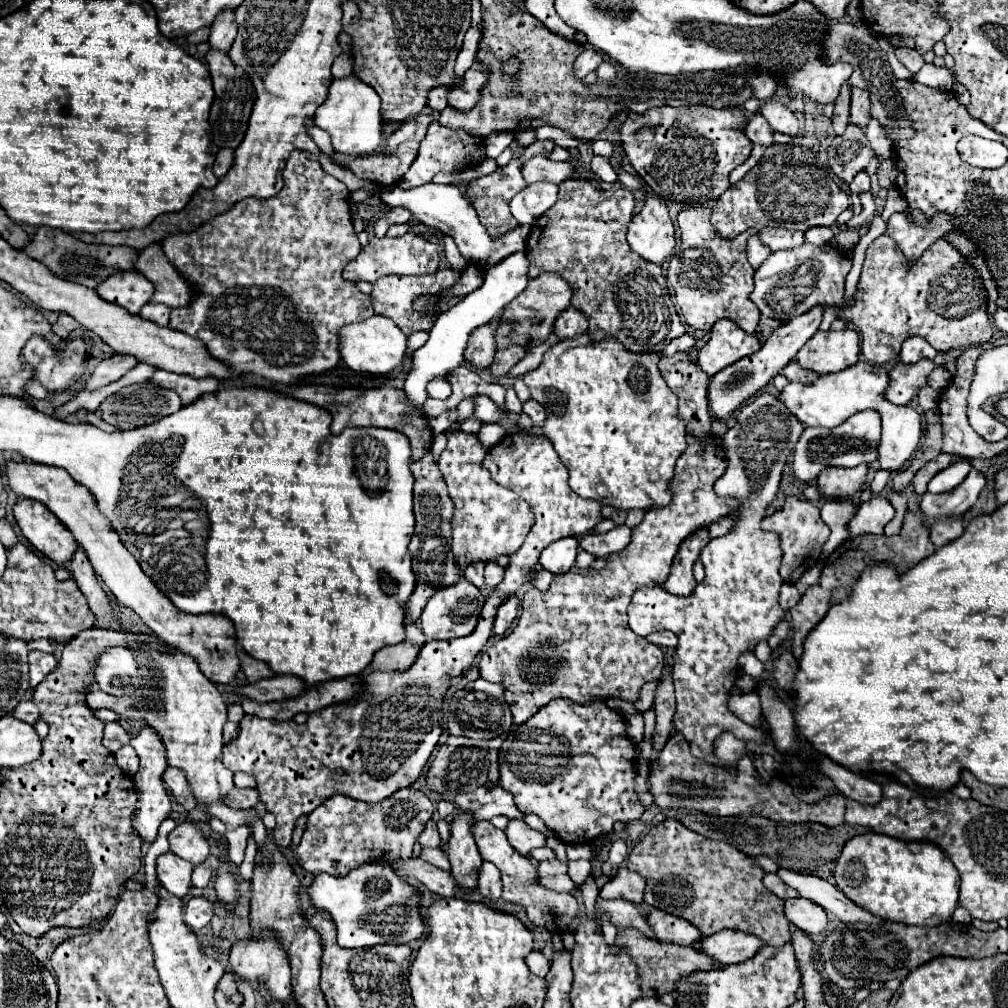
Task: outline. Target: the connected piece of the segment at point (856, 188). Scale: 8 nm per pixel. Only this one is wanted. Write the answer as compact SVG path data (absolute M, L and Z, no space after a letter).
M858 172L850 184L850 192L852 194L862 194L870 190L870 176L866 172Z

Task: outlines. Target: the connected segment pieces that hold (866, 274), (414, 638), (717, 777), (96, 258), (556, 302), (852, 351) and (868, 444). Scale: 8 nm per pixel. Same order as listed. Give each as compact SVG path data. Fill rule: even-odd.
M883 234L868 246L854 304L842 310L840 318L860 330L862 356L872 364L886 364L898 358L902 342L910 336L922 336L938 352L988 342L994 330L986 302L988 292L978 270L944 238L934 242L916 262L908 262L892 238ZM958 266L960 284L938 284Z
M406 624L406 640L396 646L384 646L374 654L374 660L370 668L374 670L408 670L412 662L416 662L416 654L420 652L420 646L428 642L424 638L424 632L416 624Z
M680 732L670 736L664 750L660 752L658 762L650 766L650 792L654 802L660 808L694 808L712 816L736 816L736 814L760 814L764 818L772 818L774 822L818 822L828 828L834 828L844 822L844 794L834 794L826 798L826 802L804 804L800 802L792 788L780 780L772 780L770 784L760 784L756 770L724 770L718 766L710 766L698 762L690 754L690 746Z
M38 228L36 236L30 240L30 244L24 248L24 252L38 262L44 262L56 276L84 284L88 288L96 288L100 280L110 276L112 272L122 272L122 270L132 270L134 260L136 260L136 250L128 246L106 246L106 244L86 244L78 240L72 234L54 230L54 228Z
M544 272L528 282L524 292L518 294L518 298L512 300L512 306L506 306L500 316L500 326L496 330L496 342L500 348L518 344L524 348L534 348L542 344L548 334L554 330L554 322L560 312L564 312L570 306L572 288L568 288L568 282L560 278L554 272Z
M844 328L838 332L818 332L814 334L796 354L802 368L814 370L816 374L840 372L854 366L860 356L860 340L856 330Z
M864 410L850 416L844 424L828 430L828 428L804 428L802 436L796 442L792 472L802 482L814 482L818 472L830 466L852 468L858 464L870 464L878 458L878 442L880 442L880 414L876 410Z

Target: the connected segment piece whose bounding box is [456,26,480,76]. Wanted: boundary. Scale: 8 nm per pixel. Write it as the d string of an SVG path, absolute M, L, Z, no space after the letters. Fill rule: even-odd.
M472 26L464 36L464 46L462 46L458 60L456 60L456 72L460 76L472 66L472 60L478 52L478 40L480 40L480 30L478 30L478 26Z

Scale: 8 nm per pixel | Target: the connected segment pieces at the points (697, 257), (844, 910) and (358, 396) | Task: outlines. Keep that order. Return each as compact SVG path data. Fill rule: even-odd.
M694 206L676 216L680 230L680 244L668 264L668 282L676 292L676 302L684 322L694 330L708 332L718 320L728 318L736 322L746 334L756 334L760 310L748 298L754 286L754 268L746 258L746 240L756 230L746 230L734 240L722 240L710 224L710 208Z
M778 870L778 876L788 886L798 890L804 898L822 906L826 912L832 912L838 920L842 920L846 924L850 924L850 922L876 922L876 924L884 922L882 918L874 918L870 912L856 906L836 886L832 886L830 882L826 882L818 876L798 874L798 872L790 872L790 870Z
M290 386L284 388L282 394L292 396L296 400L304 400L310 404L316 404L324 408L326 412L332 414L332 434L340 434L346 426L374 426L374 428L388 428L388 430L398 430L408 436L410 448L412 448L412 460L422 458L430 446L432 446L432 430L428 426L428 416L424 410L416 410L414 406L408 404L408 398L402 390L392 388L392 386L380 386L380 388L370 388L370 390L346 390L346 388L326 388L326 386Z

